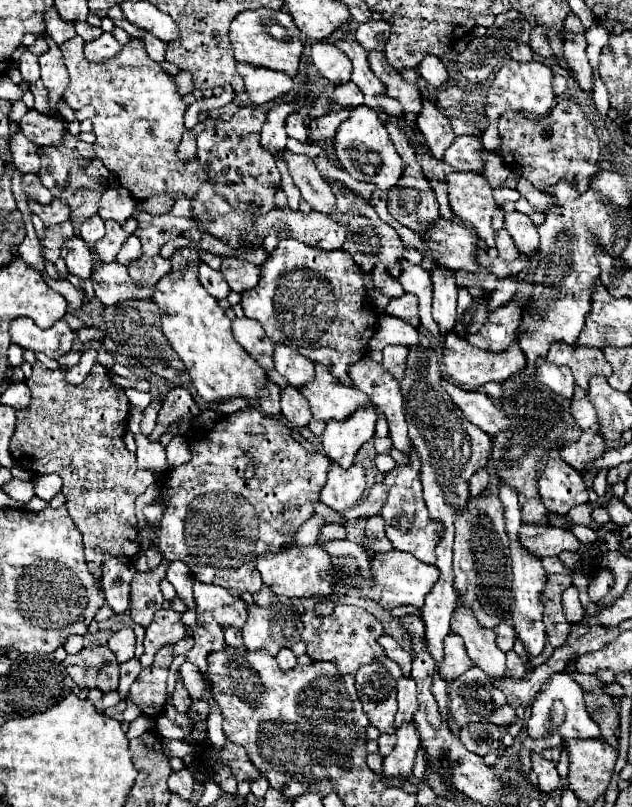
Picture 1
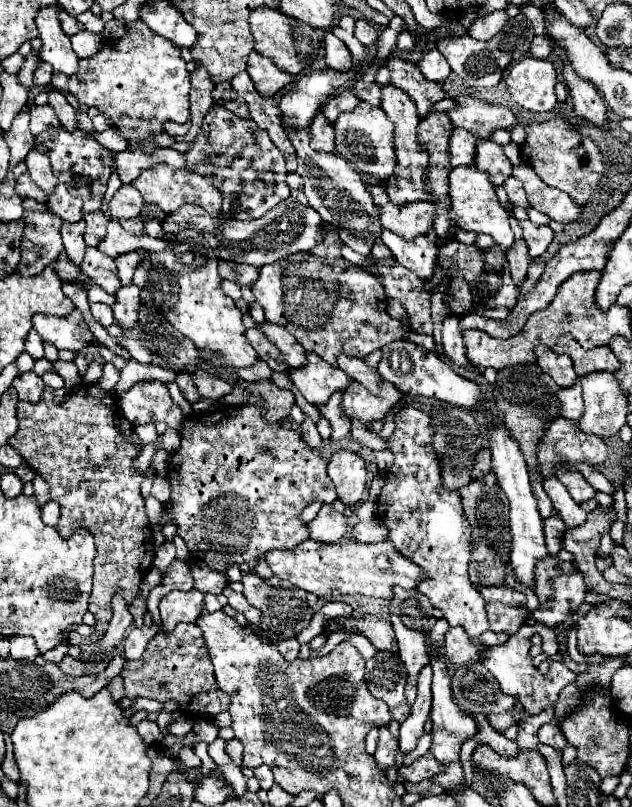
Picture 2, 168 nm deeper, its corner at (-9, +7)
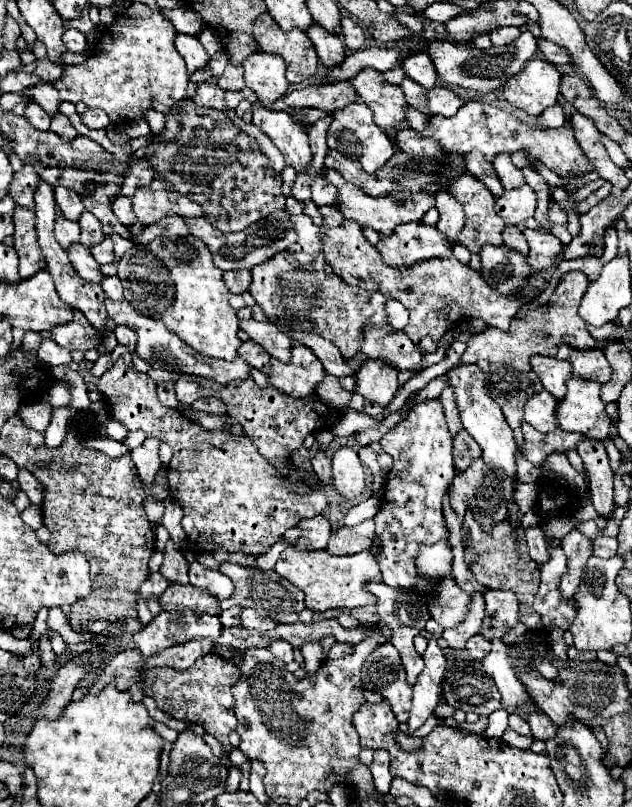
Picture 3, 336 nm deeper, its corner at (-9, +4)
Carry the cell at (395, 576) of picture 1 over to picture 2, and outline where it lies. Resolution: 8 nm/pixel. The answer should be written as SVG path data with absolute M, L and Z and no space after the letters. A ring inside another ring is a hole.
M305 540L293 552L271 550L267 552L265 560L271 566L275 576L279 576L281 580L289 580L295 588L313 592L319 598L333 598L343 594L365 594L373 598L391 600L395 586L413 590L419 586L419 580L423 580L423 568L417 568L417 564L411 564L411 560L399 556L399 552L395 552L395 546L389 540L379 544L361 544L351 540L339 544L319 544L317 540ZM379 554L385 554L389 558L391 566L387 570L377 568L375 560Z

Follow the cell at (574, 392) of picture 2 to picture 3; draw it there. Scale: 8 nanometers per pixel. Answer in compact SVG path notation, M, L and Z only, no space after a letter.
M541 391L541 393L533 395L525 403L525 415L523 415L523 419L531 427L535 427L537 431L549 433L549 431L557 429L555 409L557 409L557 399L549 391Z

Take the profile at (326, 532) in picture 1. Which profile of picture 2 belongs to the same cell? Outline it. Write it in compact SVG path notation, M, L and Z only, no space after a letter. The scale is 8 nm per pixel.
M329 504L321 506L319 514L315 516L313 522L309 522L309 534L313 540L319 540L319 542L339 542L345 532L347 532L347 518L343 514L337 514L331 510Z

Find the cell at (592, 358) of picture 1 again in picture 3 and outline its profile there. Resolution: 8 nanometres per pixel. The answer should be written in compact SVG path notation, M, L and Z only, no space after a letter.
M561 345L557 351L557 359L571 363L571 373L577 379L607 383L611 379L611 365L607 363L603 349L573 349L569 345Z

